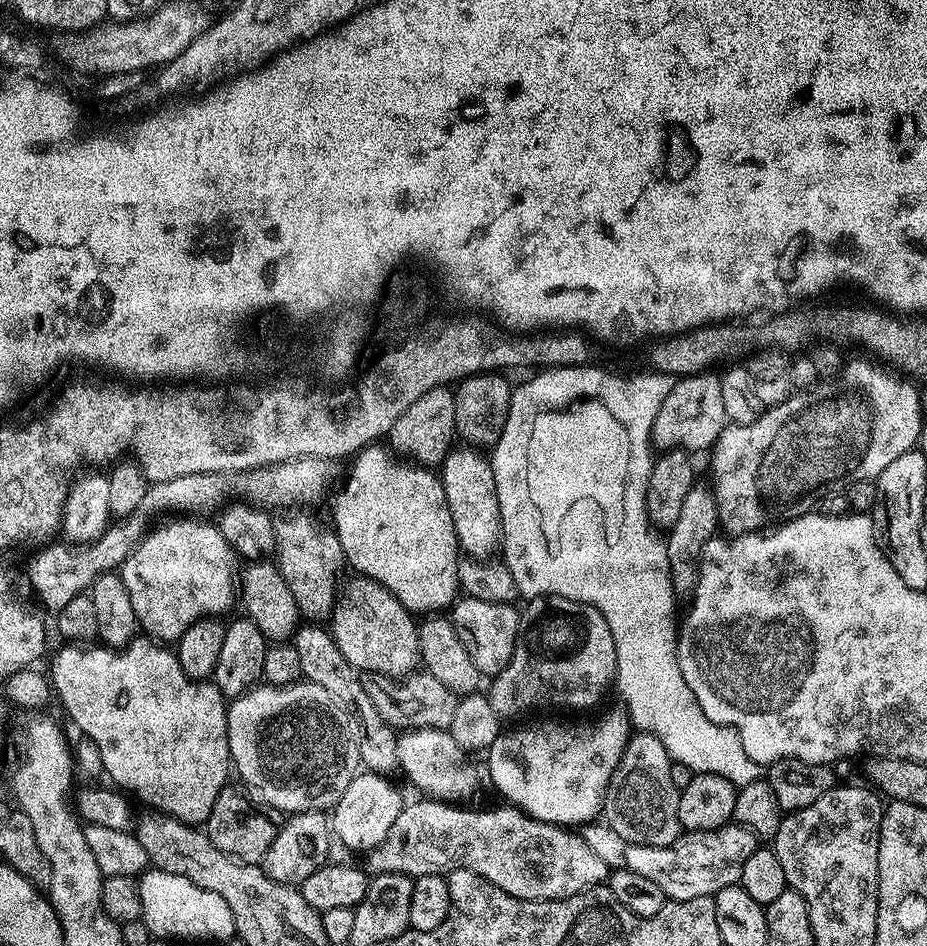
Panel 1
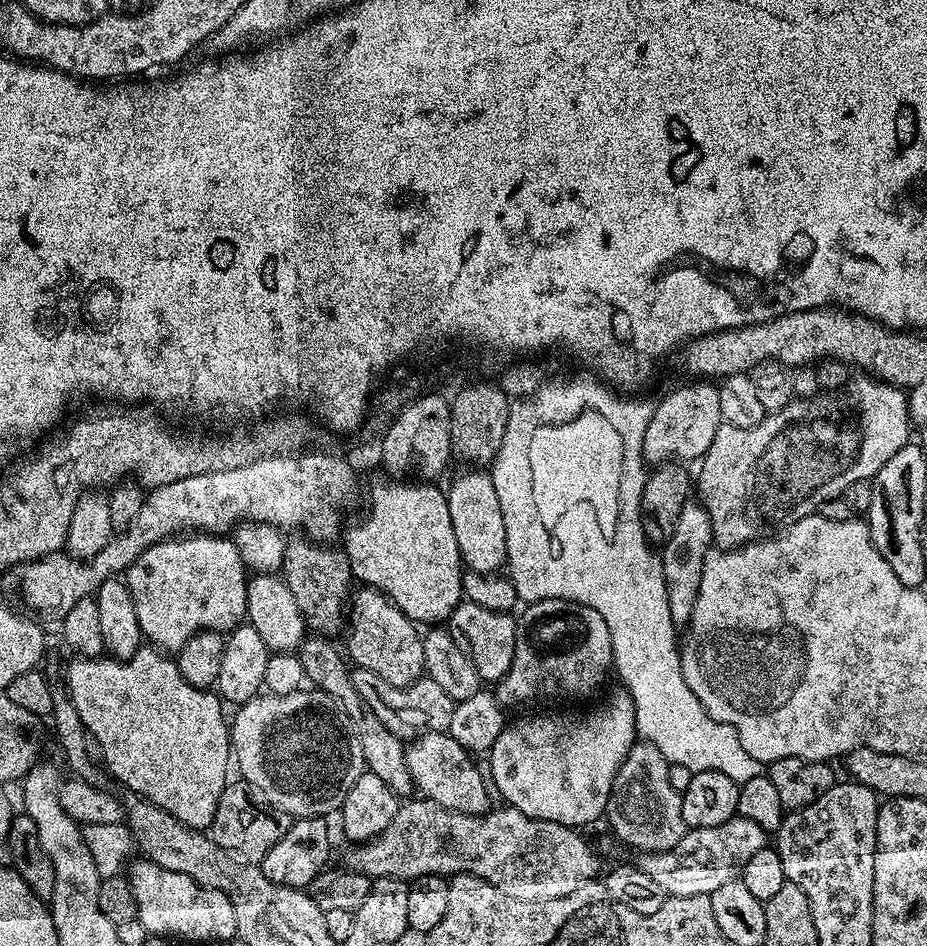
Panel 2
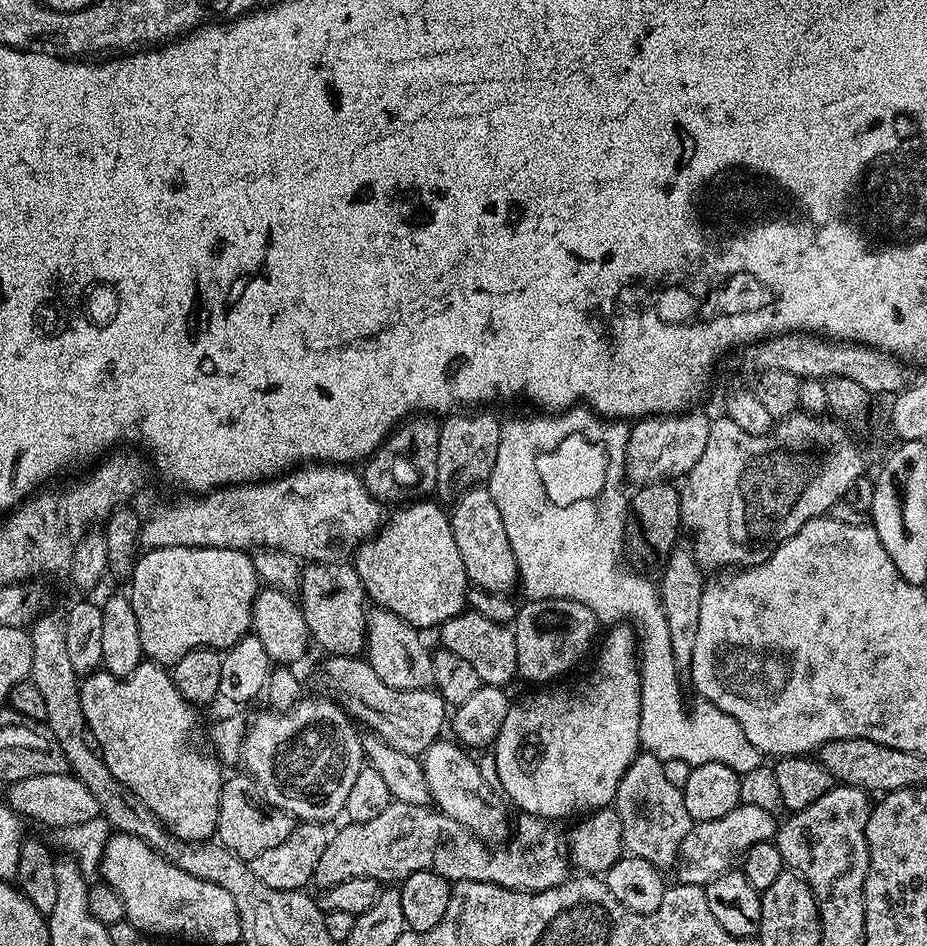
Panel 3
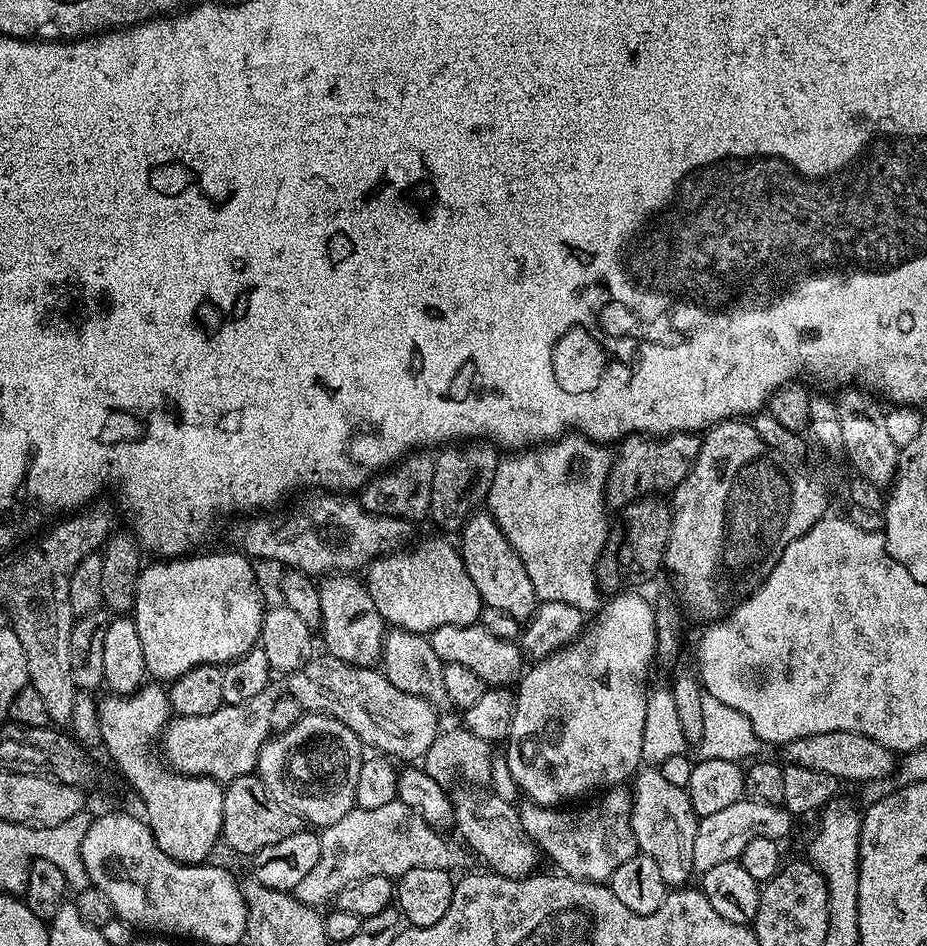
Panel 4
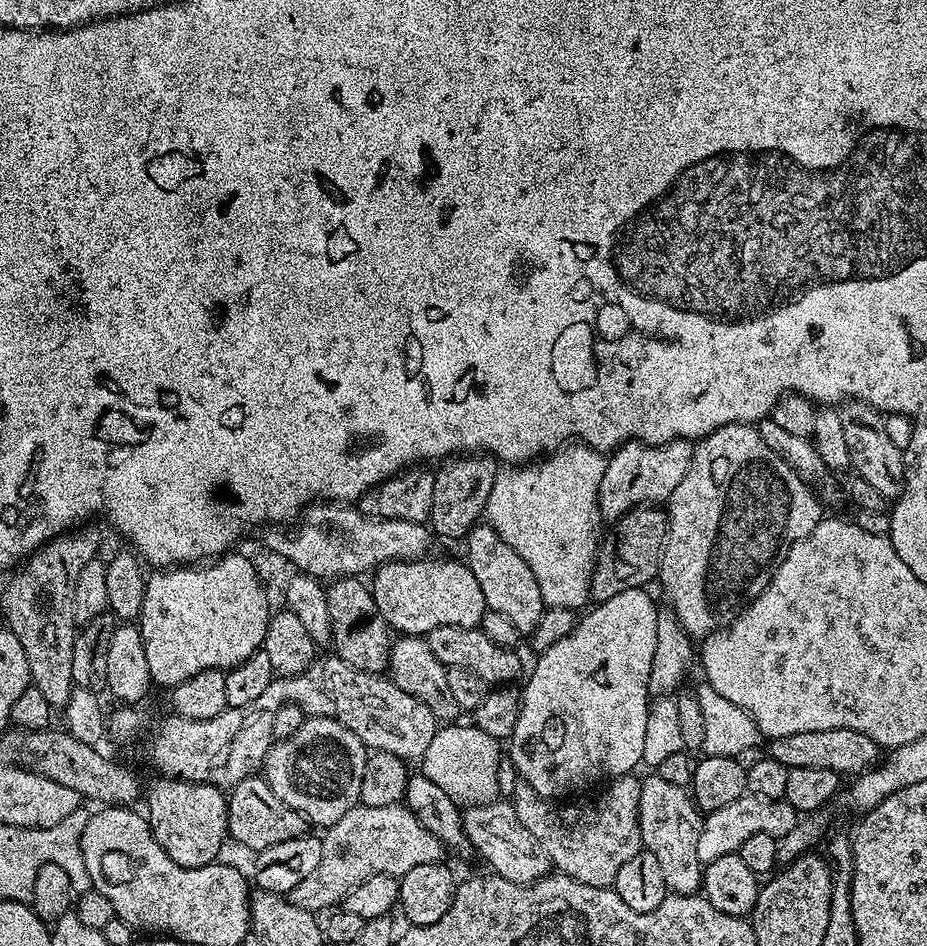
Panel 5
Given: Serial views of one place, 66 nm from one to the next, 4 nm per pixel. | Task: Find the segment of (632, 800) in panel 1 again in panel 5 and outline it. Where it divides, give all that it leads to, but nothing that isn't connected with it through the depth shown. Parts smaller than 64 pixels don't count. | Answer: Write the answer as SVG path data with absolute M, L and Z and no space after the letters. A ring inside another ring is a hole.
M657 774L650 775L651 777L647 781L646 779L640 785L640 842L641 845L650 853L654 854L654 858L658 858L658 867L662 869L662 878L666 878L666 886L669 893L678 896L694 896L701 891L701 884L704 878L705 865L700 862L698 858L698 838L700 834L700 827L702 823L702 813L699 808L696 807L691 795L685 789L674 786L665 779L660 778Z

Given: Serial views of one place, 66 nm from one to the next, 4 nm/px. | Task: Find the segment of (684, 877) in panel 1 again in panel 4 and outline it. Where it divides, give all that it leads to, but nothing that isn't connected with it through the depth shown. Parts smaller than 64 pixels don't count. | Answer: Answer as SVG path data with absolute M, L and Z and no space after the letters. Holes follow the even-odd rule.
M747 798L739 800L715 814L706 815L699 819L694 838L693 871L703 874L724 863L737 861L746 846L754 839L772 839L783 841L794 822L793 815L783 805L754 802Z

